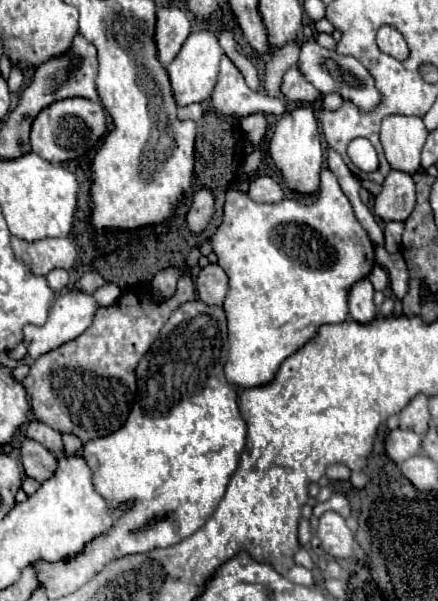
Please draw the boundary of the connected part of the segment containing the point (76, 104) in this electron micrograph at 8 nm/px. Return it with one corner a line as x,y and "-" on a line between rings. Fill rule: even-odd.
81,97
63,99
45,107
45,111
41,111
33,121
31,147
45,161
63,163
69,159
77,159
83,153
97,147
105,131
107,131
107,119
105,119
105,107
101,103
93,103

